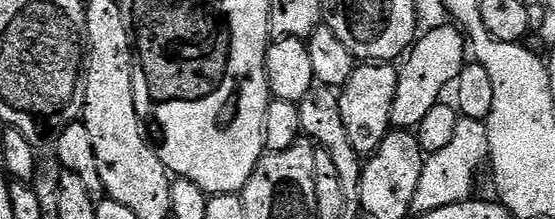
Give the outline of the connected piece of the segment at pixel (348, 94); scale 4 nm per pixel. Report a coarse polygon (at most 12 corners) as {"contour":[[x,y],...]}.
{"contour":[[364,62],[339,89],[362,158],[392,128],[395,63]]}

